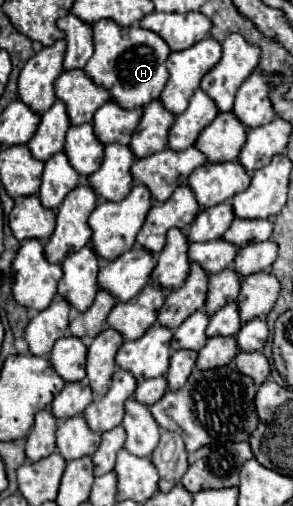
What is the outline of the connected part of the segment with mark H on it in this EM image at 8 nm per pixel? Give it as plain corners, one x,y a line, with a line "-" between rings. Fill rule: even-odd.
104,18
94,26
94,56
84,66
86,74
94,78
94,82
102,82
114,102
124,108
142,108
152,100
160,98
162,88
168,82
166,58
170,54
168,44
152,30
146,30
138,24
128,28
118,26
114,20

